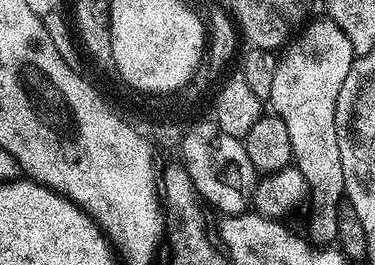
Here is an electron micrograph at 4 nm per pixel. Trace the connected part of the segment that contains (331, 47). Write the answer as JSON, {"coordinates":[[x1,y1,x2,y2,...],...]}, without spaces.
{"coordinates":[[330,17,322,18,315,20,312,18,286,44,285,50,282,52,284,55,280,54,278,56,273,73,273,93,269,100,270,110,274,114,280,115,289,129,289,141,293,144,293,165,307,182,309,207,311,203,312,211,311,216,307,219,305,235,319,249,335,243,337,213,339,212,339,205,345,197,343,194,345,177,341,173,341,149,337,149,335,106,337,105,337,93,357,58,353,45,349,41,349,37,345,37,341,25,337,25]]}

